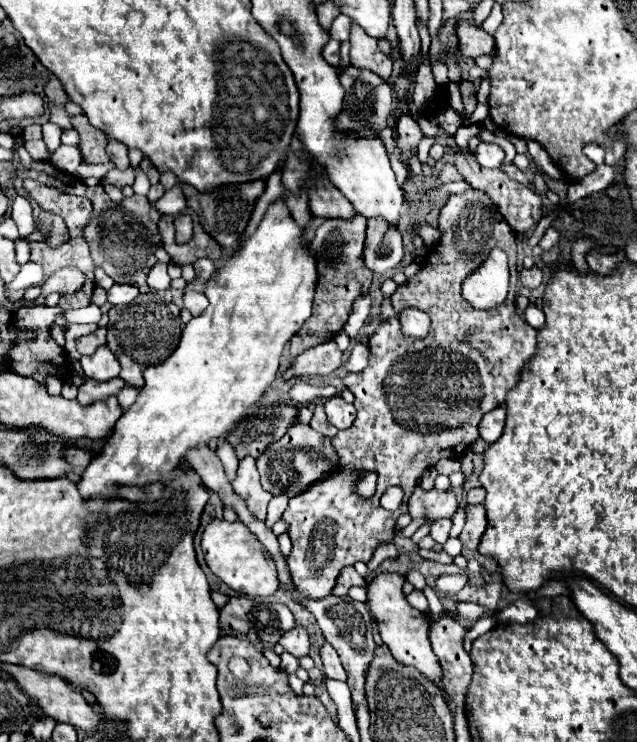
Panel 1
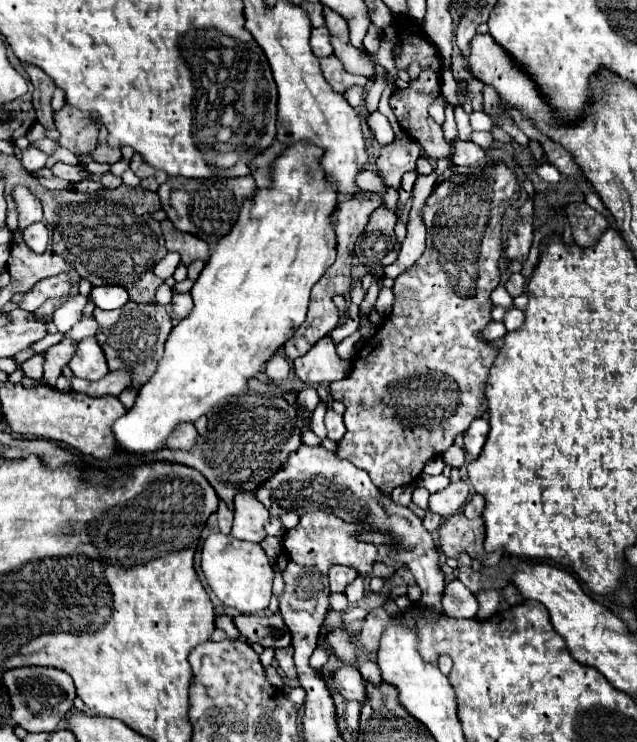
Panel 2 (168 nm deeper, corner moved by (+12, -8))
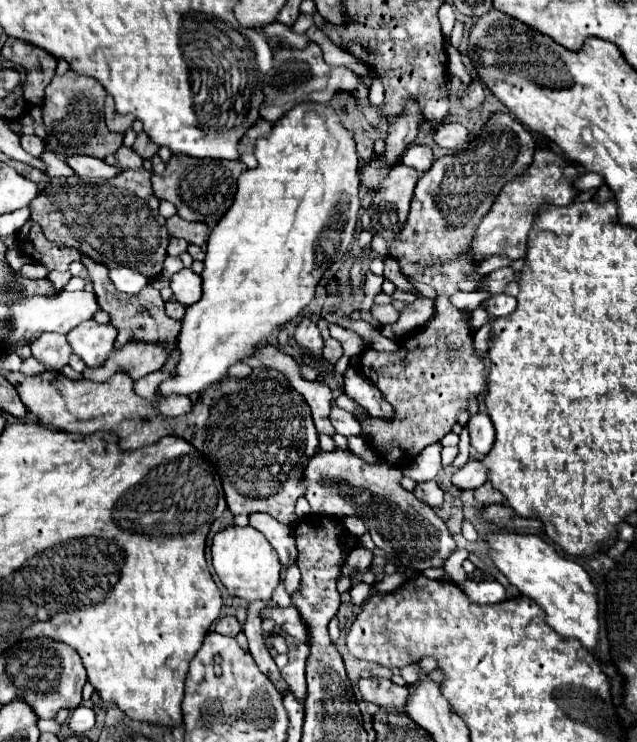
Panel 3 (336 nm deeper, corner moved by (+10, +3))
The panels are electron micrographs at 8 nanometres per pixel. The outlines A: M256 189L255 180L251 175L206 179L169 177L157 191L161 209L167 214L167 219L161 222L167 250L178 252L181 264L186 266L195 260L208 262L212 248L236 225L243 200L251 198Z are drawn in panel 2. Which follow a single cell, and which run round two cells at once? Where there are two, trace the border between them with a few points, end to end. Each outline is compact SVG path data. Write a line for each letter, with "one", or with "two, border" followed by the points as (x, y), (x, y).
A: two, border (166, 219), (181, 231), (187, 231), (198, 236), (211, 248)

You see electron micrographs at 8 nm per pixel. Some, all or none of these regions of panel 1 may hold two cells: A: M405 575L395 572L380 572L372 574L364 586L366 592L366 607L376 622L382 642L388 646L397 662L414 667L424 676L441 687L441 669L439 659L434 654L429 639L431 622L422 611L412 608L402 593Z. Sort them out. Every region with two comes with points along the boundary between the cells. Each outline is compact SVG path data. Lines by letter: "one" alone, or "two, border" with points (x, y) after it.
A: one

